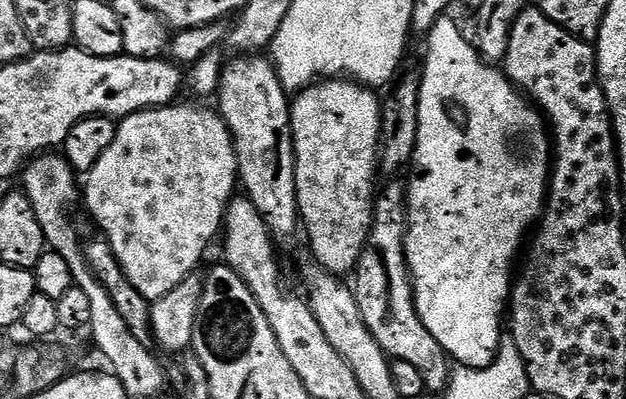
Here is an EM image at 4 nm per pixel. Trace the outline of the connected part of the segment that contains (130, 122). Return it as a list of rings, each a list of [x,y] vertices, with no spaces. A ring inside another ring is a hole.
[[[172,104],[152,110],[142,110],[122,119],[115,127],[113,144],[109,144],[109,148],[101,156],[101,160],[97,160],[97,164],[93,164],[93,168],[85,175],[85,202],[87,198],[88,212],[95,217],[96,224],[103,229],[102,237],[113,248],[125,276],[129,276],[129,284],[133,284],[133,288],[137,288],[137,292],[141,292],[141,296],[145,296],[150,303],[159,301],[159,298],[167,295],[168,292],[173,292],[173,288],[177,288],[177,284],[181,284],[181,280],[185,280],[200,269],[199,261],[202,260],[203,253],[210,248],[214,238],[220,237],[221,231],[224,229],[227,205],[230,204],[232,198],[236,197],[239,182],[239,161],[233,144],[233,136],[218,109],[211,107],[210,110],[207,104],[199,104],[203,106],[179,105]]]

